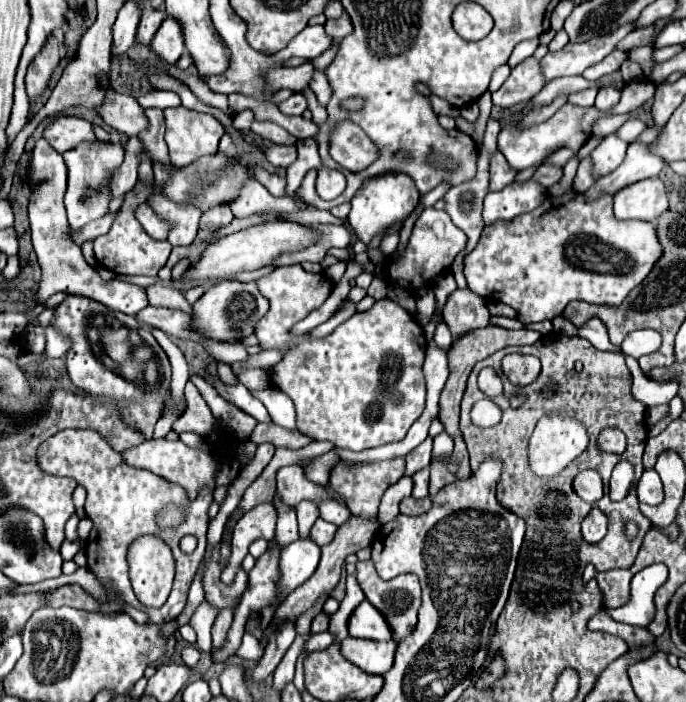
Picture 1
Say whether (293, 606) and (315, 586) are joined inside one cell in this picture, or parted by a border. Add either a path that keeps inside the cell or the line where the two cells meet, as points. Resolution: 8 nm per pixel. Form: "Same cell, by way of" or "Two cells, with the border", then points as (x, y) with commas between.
Same cell, by way of (308, 597)

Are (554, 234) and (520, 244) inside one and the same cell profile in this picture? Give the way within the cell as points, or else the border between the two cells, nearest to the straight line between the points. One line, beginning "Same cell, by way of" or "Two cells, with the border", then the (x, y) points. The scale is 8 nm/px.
Same cell, by way of (537, 248)

